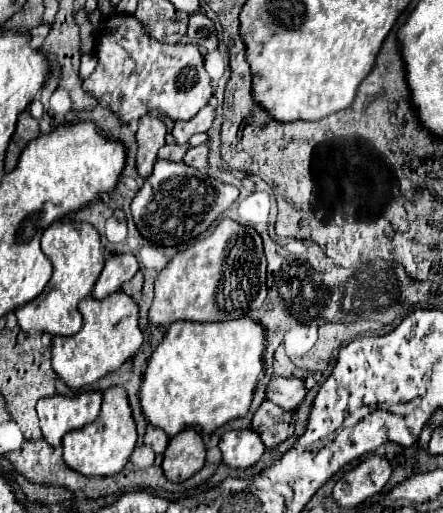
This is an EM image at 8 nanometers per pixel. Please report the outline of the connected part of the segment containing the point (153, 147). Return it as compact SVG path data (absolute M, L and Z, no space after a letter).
M144 115L140 119L140 127L136 131L138 141L138 155L136 155L136 167L142 177L148 177L152 173L152 167L158 159L158 151L166 145L166 125L156 115Z

